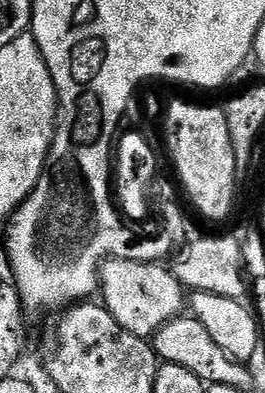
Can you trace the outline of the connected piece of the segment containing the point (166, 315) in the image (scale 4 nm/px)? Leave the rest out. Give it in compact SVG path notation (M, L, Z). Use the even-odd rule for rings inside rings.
M108 259L100 268L101 302L116 317L116 321L128 333L149 340L165 323L183 314L182 294L184 288L173 270L166 271L161 262L133 263L127 259Z

